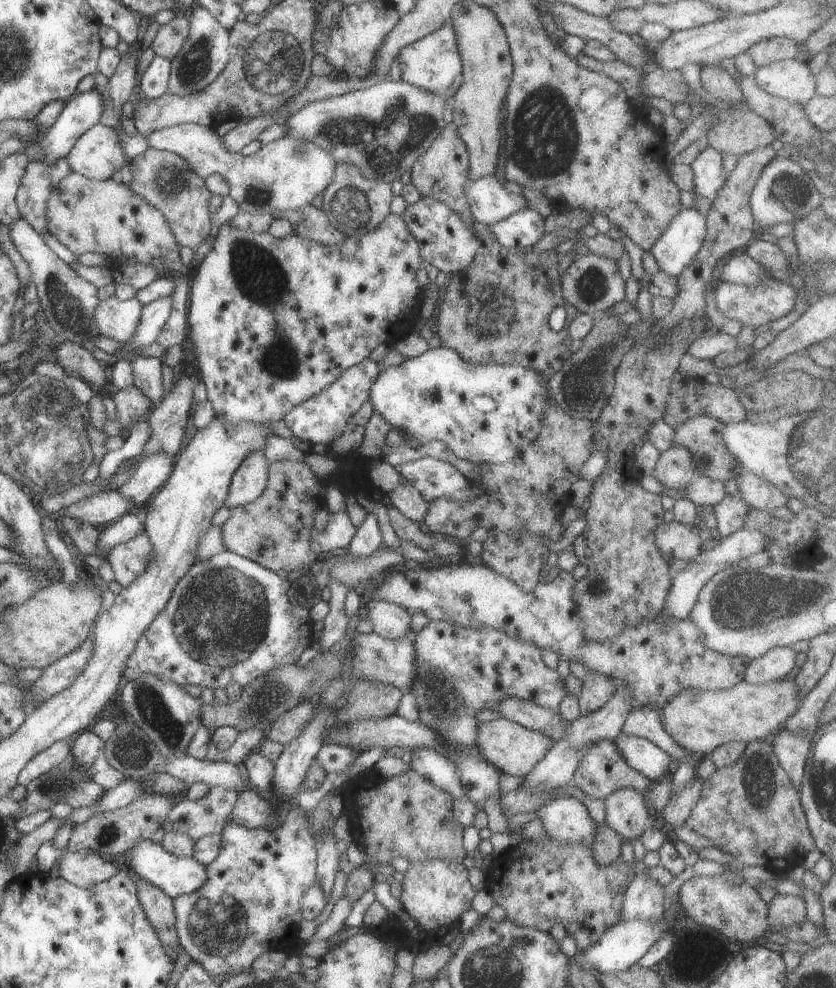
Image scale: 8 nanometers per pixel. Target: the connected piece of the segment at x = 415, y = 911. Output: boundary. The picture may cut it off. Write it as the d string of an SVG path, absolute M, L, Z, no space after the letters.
M431 858L409 864L409 868L402 873L401 893L398 900L403 910L407 912L407 916L419 925L428 939L432 940L432 935L438 930L456 924L459 915L470 908L475 890L467 879L467 871L461 863L455 864L449 860Z

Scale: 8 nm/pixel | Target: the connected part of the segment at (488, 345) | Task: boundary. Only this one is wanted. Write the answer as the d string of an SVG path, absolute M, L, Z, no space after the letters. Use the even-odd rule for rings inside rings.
M472 221L473 234L479 246L473 254L473 260L461 272L455 272L447 277L447 286L443 299L438 306L437 331L441 347L450 347L462 360L474 365L486 364L521 364L537 372L540 380L546 380L555 374L563 360L571 354L569 346L569 323L577 316L578 310L567 304L562 297L560 287L561 271L557 269L558 254L553 249L535 251L528 248L507 248L501 246L489 232L489 225ZM562 306L566 312L564 326L559 331L553 331L547 325L547 318L553 308Z

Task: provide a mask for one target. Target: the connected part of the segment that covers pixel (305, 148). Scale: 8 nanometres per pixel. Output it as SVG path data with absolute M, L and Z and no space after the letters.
M197 123L153 130L145 137L145 142L150 148L178 154L203 180L213 173L224 176L229 188L227 195L237 204L238 212L263 214L297 210L311 204L313 198L325 190L335 174L336 165L331 152L327 154L313 142L286 135L263 144L256 152L245 157L240 153L227 152L215 128Z

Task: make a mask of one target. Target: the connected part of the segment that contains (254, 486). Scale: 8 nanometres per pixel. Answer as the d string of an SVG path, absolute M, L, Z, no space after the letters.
M262 451L247 454L233 472L223 506L230 509L255 500L265 488L267 472L268 462Z

